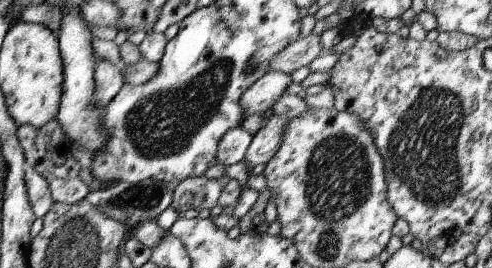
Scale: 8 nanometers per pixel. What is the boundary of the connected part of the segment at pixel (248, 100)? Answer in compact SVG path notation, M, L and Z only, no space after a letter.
M268 71L264 77L260 77L244 95L240 97L240 105L244 109L244 115L254 113L266 113L272 109L274 101L286 93L286 87L292 83L288 73L282 71Z

